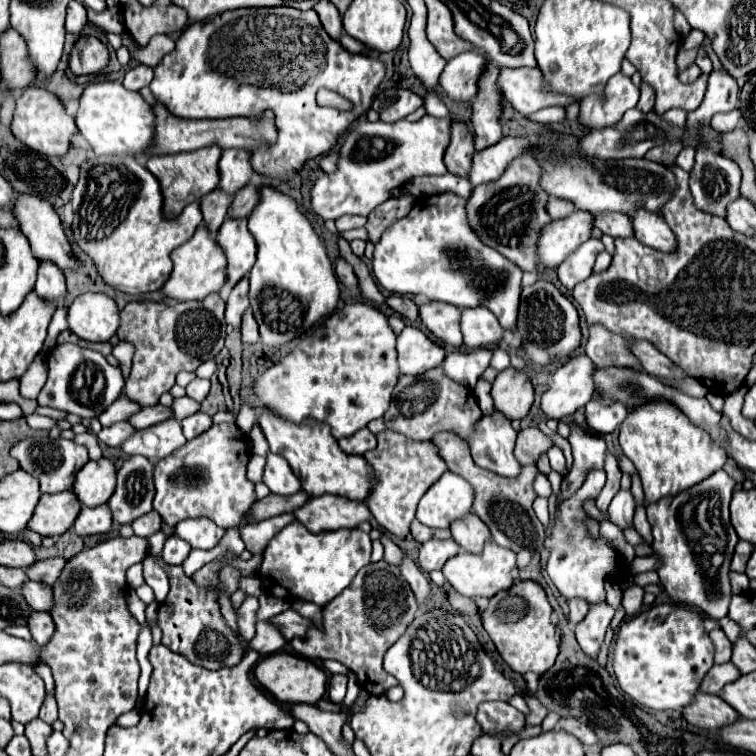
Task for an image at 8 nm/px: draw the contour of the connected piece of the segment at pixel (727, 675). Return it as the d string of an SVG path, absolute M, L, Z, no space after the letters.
M732 662L722 664L722 666L712 666L710 672L704 676L700 690L706 694L720 694L722 686L734 682L738 676L740 676L740 672L738 672L738 668L734 668Z

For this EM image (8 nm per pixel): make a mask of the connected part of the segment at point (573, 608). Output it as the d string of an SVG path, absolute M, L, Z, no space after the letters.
M570 600L568 606L570 606L570 616L568 616L570 624L572 626L580 624L582 618L586 616L586 612L588 612L588 602L584 602L584 600Z

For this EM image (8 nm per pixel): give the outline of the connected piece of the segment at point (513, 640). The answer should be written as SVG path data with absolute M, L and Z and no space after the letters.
M516 580L512 588L502 590L490 598L488 608L482 612L482 626L502 660L518 674L544 674L556 660L558 640L552 624L552 606L542 586L532 580Z

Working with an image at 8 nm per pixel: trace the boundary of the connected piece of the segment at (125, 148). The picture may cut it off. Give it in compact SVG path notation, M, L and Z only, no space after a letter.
M104 80L88 84L76 112L76 126L96 154L142 154L154 136L154 114L138 92L126 90L120 82Z

